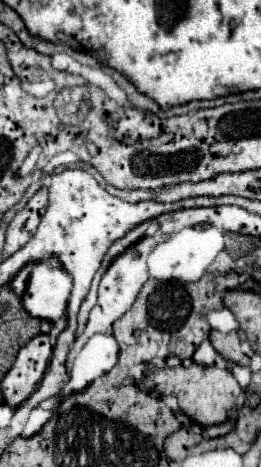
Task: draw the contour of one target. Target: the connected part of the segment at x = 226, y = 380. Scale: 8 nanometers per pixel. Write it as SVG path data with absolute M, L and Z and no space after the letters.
M195 362L189 368L185 366L151 368L151 372L145 378L145 384L147 388L157 388L161 396L175 396L179 400L181 412L185 412L201 426L213 426L225 422L227 410L235 408L237 398L241 394L241 386L229 370L217 366L201 366Z

